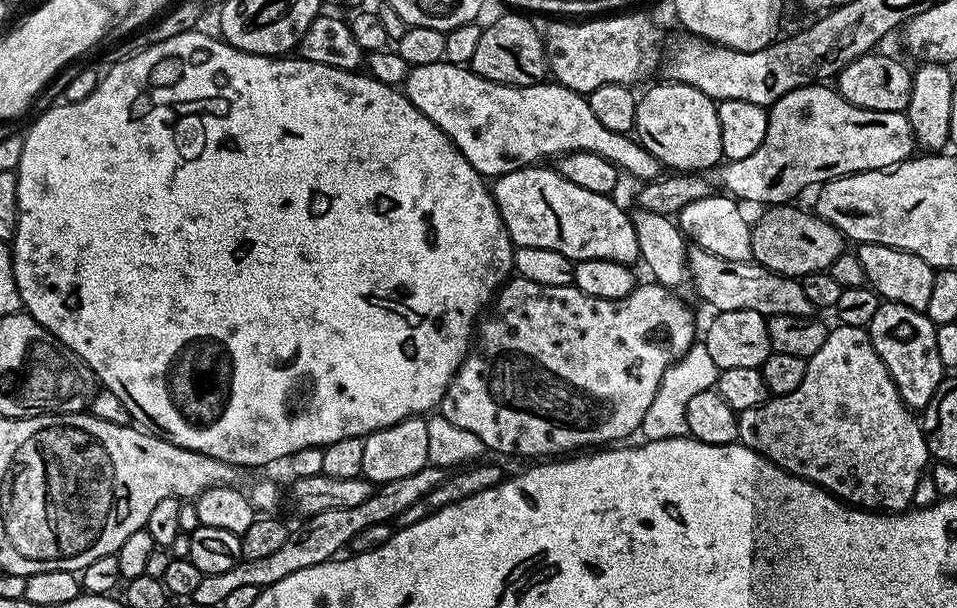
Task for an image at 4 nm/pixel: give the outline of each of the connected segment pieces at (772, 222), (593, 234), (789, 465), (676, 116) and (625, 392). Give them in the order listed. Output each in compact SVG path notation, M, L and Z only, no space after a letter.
M792 204L765 207L752 224L752 260L779 276L797 278L815 272L826 272L846 251L846 238L815 211Z
M529 166L495 177L490 191L500 211L508 236L516 248L542 246L542 250L558 250L572 261L602 258L610 262L622 262L629 266L640 260L638 234L634 234L631 215L615 204L611 195L595 193L568 181L555 167Z
M840 324L836 328L833 327L828 333L826 342L822 342L822 350L818 350L814 355L807 357L807 361L806 378L802 378L798 390L790 390L790 394L772 396L762 406L754 406L750 410L739 413L736 422L739 443L744 444L750 450L762 453L770 462L774 462L779 468L785 468L790 474L814 482L819 488L824 488L846 504L889 514L911 509L914 504L912 499L916 496L916 487L919 486L920 479L923 476L925 479L926 469L930 464L928 444L924 441L924 430L921 421L917 417L915 420L912 417L915 416L913 409L904 405L904 399L898 394L898 386L894 382L890 370L886 370L886 362L882 362L878 350L874 350L874 342L870 342L867 327L855 328L845 324Z
M663 82L656 84L645 96L641 95L636 102L636 126L634 135L640 144L654 158L660 160L665 169L675 170L677 173L703 173L706 168L715 169L722 160L722 130L718 126L717 101L712 100L702 90L694 86Z
M512 278L499 289L498 295L491 301L487 309L488 320L481 319L478 324L478 335L469 347L467 356L460 363L460 369L452 376L448 384L448 393L440 399L439 415L444 416L454 426L462 426L462 430L470 430L470 434L478 434L482 438L485 449L496 452L517 452L520 456L536 456L532 458L548 458L555 448L576 448L572 450L588 450L593 446L608 446L620 442L623 436L635 433L639 429L642 418L646 418L646 410L650 410L650 402L654 402L654 394L658 394L658 386L662 382L662 374L672 365L673 360L684 355L693 343L692 335L696 332L696 324L692 321L692 312L679 300L677 293L671 288L663 288L655 282L637 283L636 289L626 298L617 300L599 300L590 298L590 294L582 294L572 284L566 286L538 286L538 282Z

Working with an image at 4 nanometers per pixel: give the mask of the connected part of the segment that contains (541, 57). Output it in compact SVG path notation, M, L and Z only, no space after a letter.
M520 12L504 13L490 27L481 29L477 49L468 65L472 72L487 81L504 85L534 85L541 83L548 74L544 39L527 15Z

